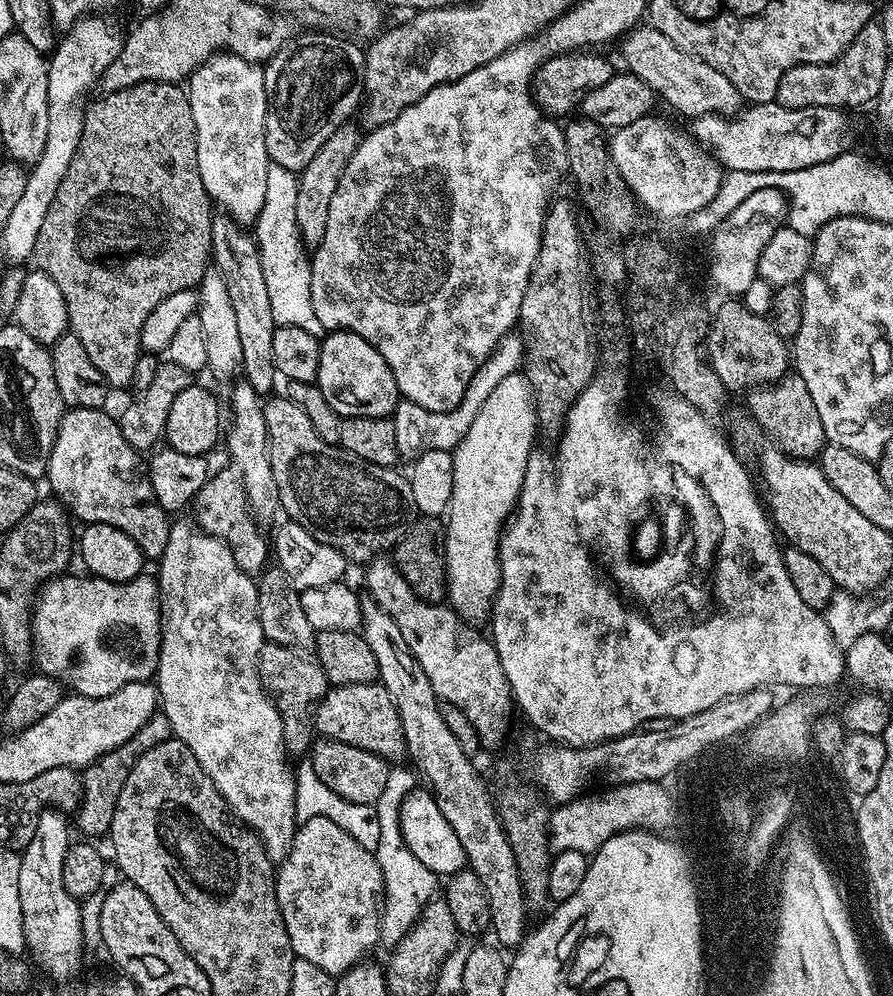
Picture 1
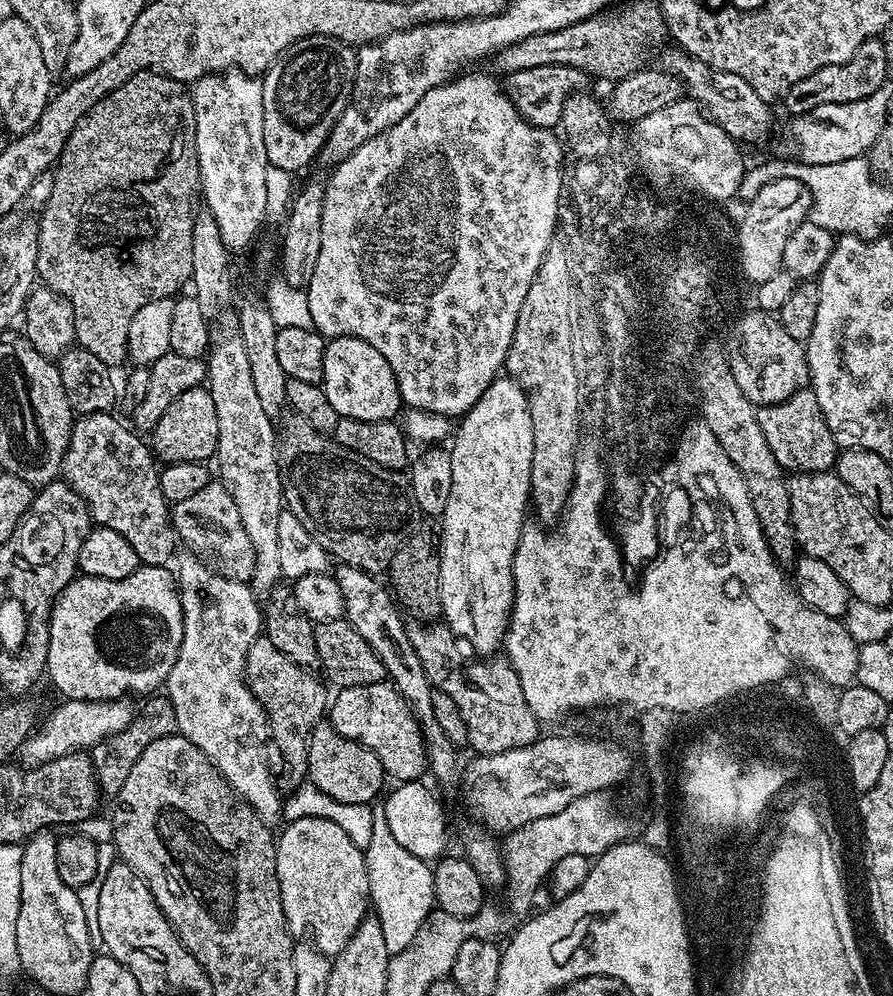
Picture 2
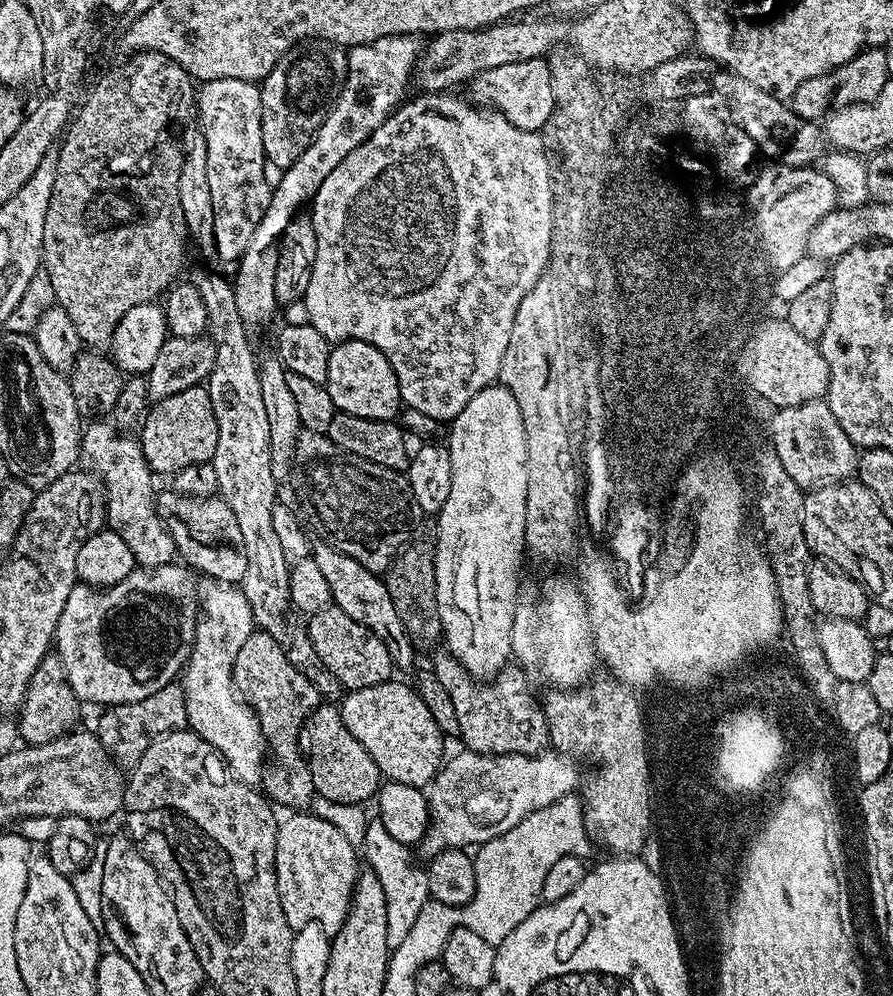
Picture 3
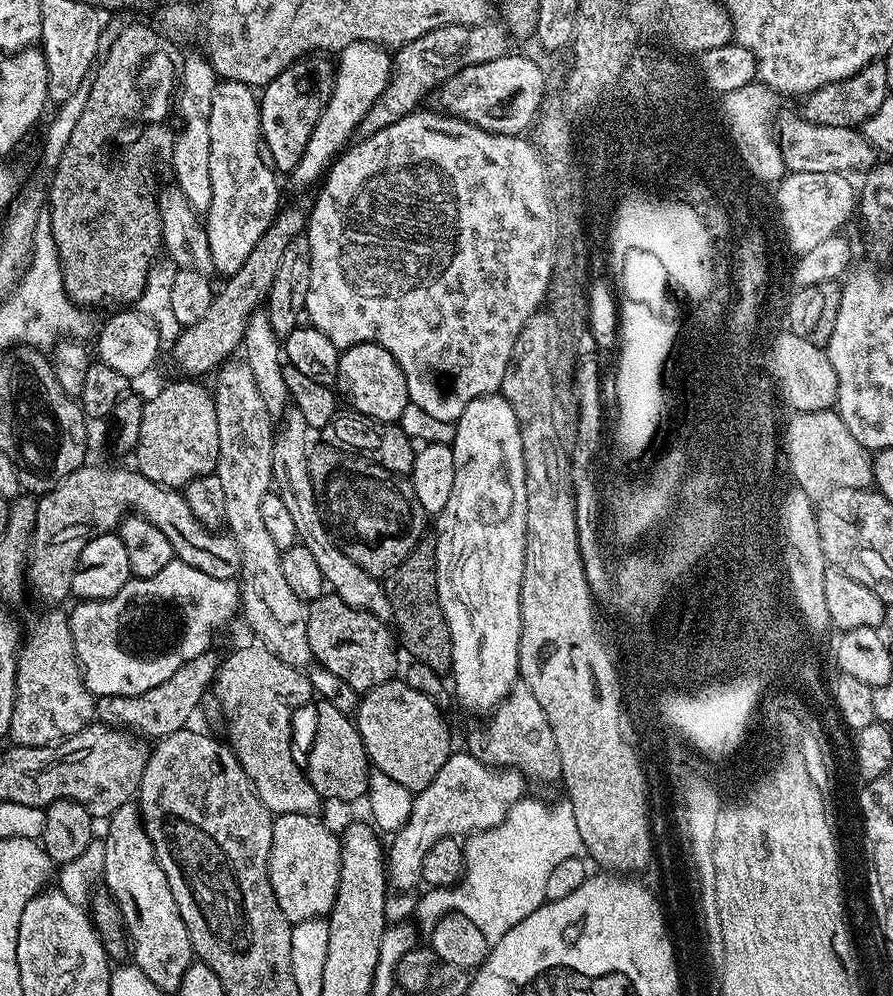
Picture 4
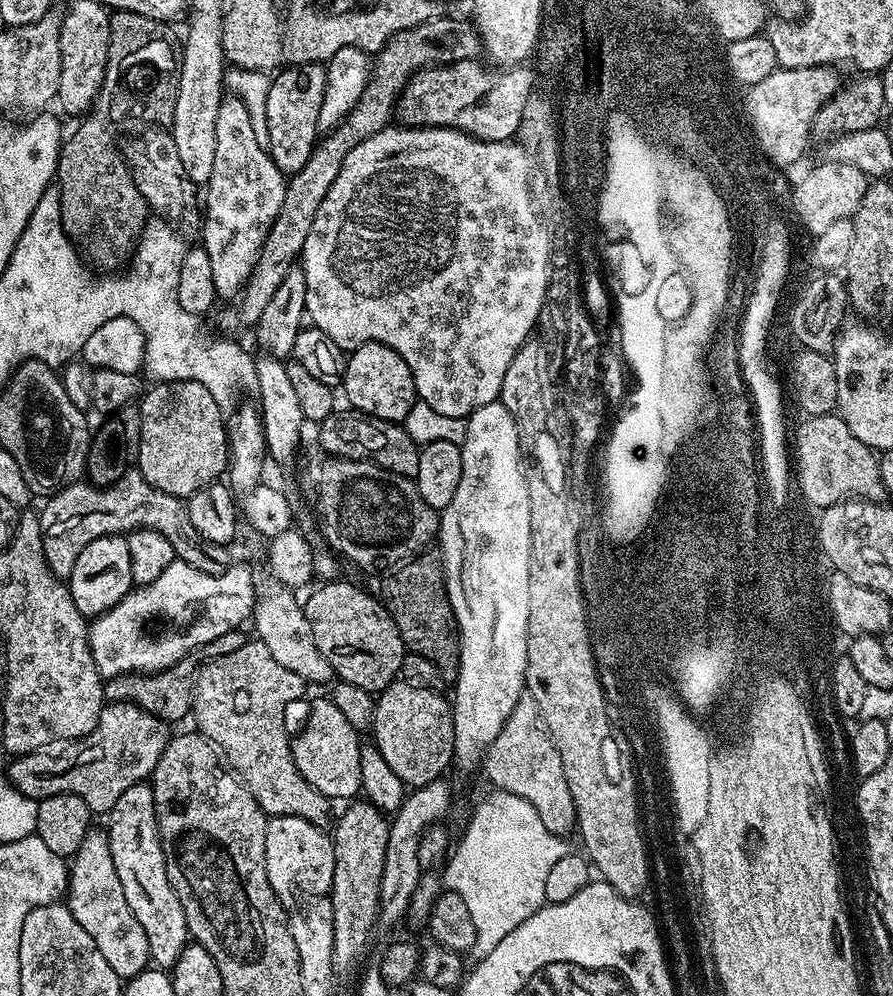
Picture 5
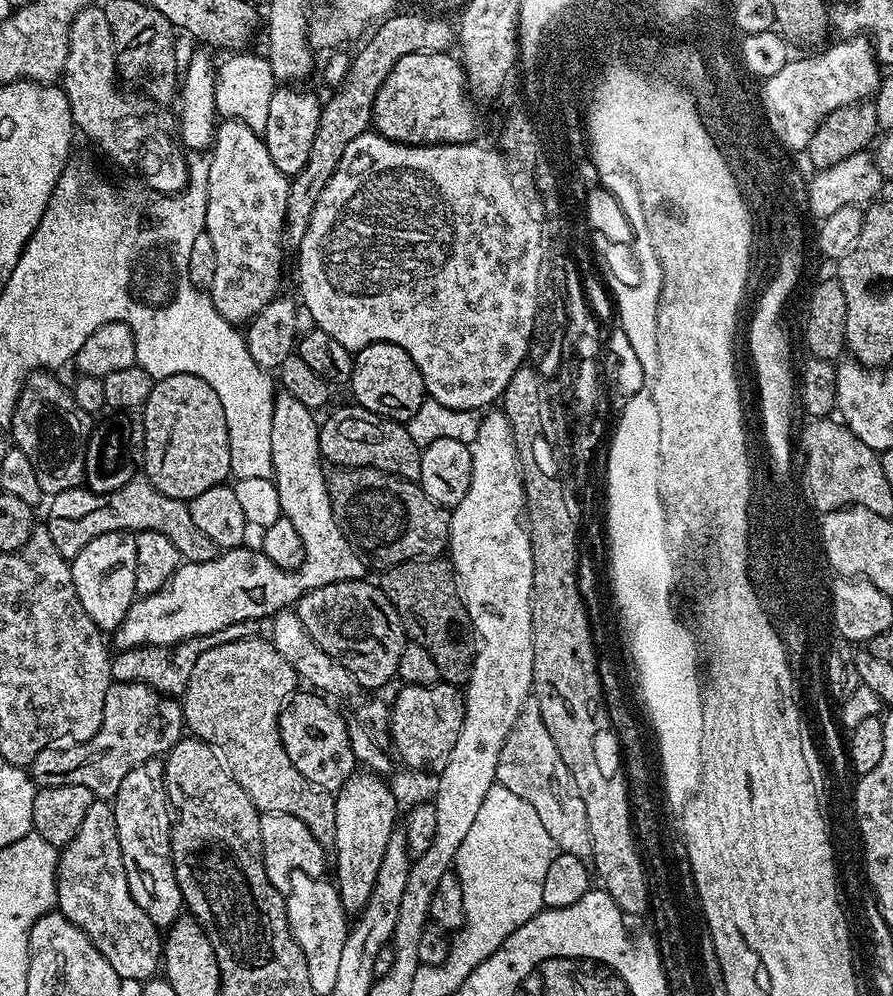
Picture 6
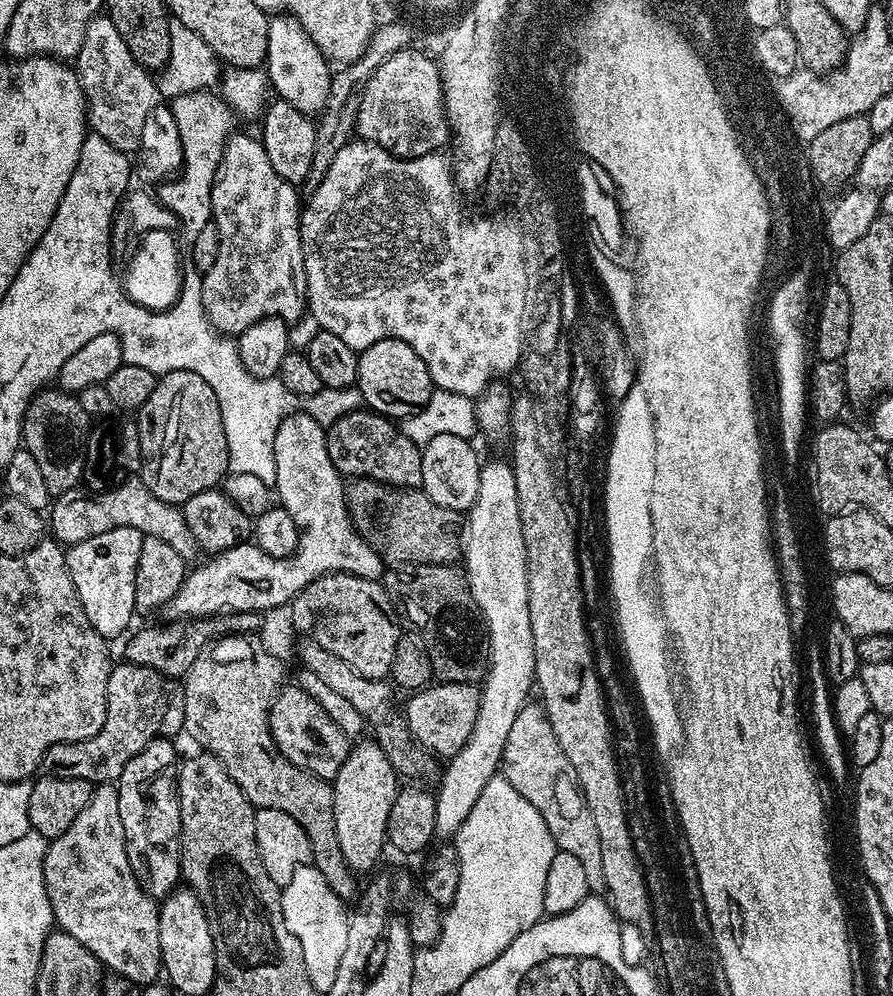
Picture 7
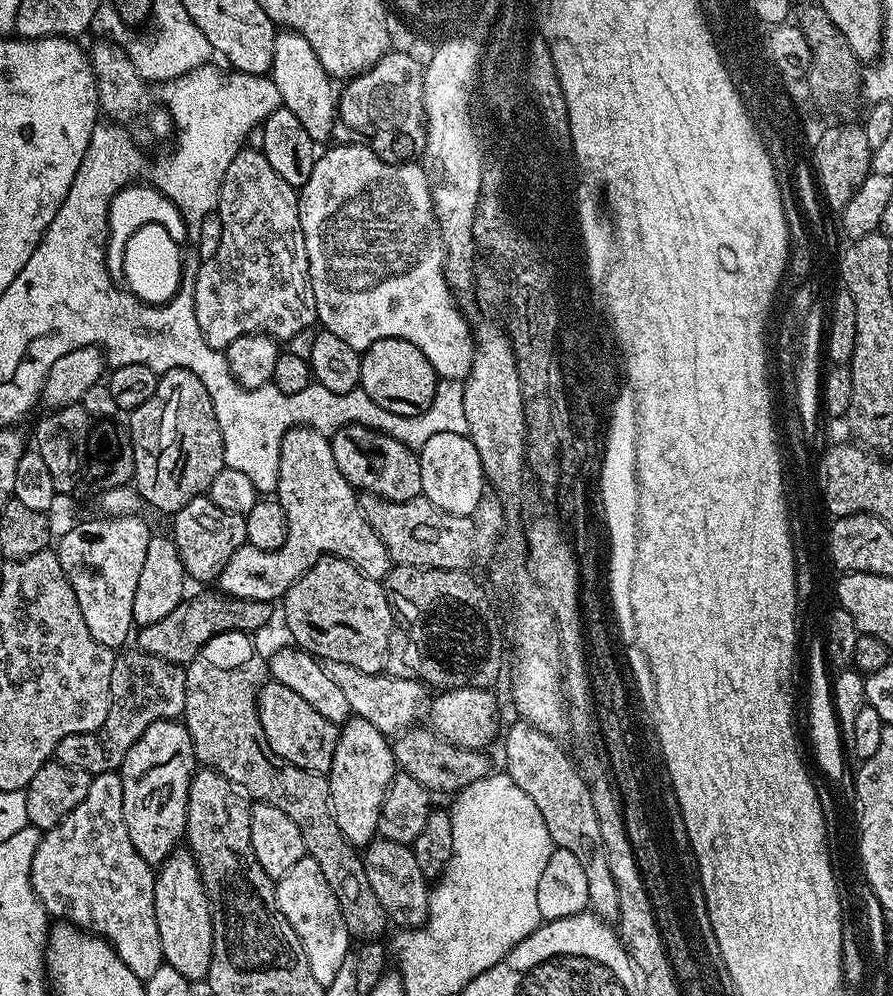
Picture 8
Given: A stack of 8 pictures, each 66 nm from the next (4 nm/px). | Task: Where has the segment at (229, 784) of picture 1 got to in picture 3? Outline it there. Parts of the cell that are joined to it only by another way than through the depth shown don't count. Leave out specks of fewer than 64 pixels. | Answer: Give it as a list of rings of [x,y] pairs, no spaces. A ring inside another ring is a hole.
[[[208,580],[199,585],[198,608],[202,614],[196,617],[192,652],[182,669],[188,728],[206,738],[206,742],[218,750],[229,770],[239,780],[244,784],[259,785],[262,780],[262,754],[266,752],[264,735],[256,713],[241,700],[232,681],[238,650],[242,650],[246,638],[250,638],[254,630],[250,602],[246,602],[237,585]]]

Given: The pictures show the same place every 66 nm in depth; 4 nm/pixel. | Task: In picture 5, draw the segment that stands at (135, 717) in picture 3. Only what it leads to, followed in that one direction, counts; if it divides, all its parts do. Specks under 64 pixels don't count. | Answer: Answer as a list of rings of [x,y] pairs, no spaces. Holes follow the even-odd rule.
[[[233,630],[222,634],[222,638],[214,638],[214,642],[206,642],[195,652],[186,654],[173,668],[165,668],[163,672],[151,674],[125,674],[113,679],[110,688],[117,692],[117,697],[128,702],[135,702],[145,708],[150,715],[165,722],[180,720],[192,711],[192,688],[196,685],[196,674],[201,664],[218,658],[222,654],[230,654],[230,650],[238,650],[238,646],[246,643],[243,631]]]

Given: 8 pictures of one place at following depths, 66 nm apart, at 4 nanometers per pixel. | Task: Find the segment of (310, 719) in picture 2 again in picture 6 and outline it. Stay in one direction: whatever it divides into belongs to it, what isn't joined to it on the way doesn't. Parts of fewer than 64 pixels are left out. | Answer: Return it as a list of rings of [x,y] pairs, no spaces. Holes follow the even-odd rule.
[[[249,638],[214,646],[214,650],[206,650],[206,654],[202,654],[198,662],[194,662],[194,670],[190,670],[190,682],[184,687],[182,697],[187,731],[197,740],[204,740],[220,751],[228,764],[230,774],[238,782],[238,786],[246,790],[246,794],[260,813],[294,814],[294,818],[298,818],[298,822],[303,822],[306,830],[310,830],[310,834],[318,838],[323,848],[335,849],[335,795],[314,786],[306,778],[302,778],[298,770],[294,770],[290,757],[286,755],[286,746],[282,746],[280,737],[280,712],[298,688],[296,671],[294,666],[290,666],[290,662],[286,662],[286,658],[282,658],[282,654],[278,654],[271,639],[256,639]]]

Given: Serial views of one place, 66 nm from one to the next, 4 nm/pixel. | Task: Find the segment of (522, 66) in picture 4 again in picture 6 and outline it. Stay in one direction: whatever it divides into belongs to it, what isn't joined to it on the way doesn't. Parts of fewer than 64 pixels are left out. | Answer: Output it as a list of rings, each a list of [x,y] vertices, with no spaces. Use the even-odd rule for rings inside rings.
[[[415,52],[398,58],[394,70],[386,74],[374,98],[372,128],[399,144],[466,144],[476,132],[476,112],[472,109],[461,61],[448,52]]]

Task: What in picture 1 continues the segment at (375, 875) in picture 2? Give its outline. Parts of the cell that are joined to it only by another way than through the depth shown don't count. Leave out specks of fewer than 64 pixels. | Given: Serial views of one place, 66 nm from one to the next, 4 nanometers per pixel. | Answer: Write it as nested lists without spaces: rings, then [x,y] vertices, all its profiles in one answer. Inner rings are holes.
[[[404,766],[389,767],[386,790],[382,790],[382,794],[375,803],[379,837],[378,850],[374,855],[384,879],[380,914],[380,944],[384,946],[397,944],[415,926],[423,908],[434,899],[438,892],[438,878],[430,870],[426,870],[426,866],[422,866],[422,862],[418,862],[414,854],[410,854],[400,833],[400,807],[406,793],[412,791],[414,787],[413,773],[411,771],[408,773],[406,769],[400,767]]]

